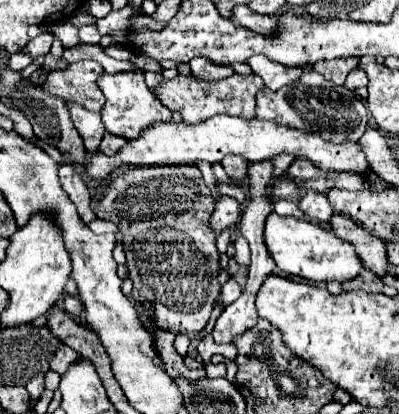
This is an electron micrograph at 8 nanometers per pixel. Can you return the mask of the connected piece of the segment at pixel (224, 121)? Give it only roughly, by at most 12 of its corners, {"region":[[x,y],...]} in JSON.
{"region":[[216,115],[156,123],[116,157],[84,163],[92,179],[122,165],[246,161],[278,153],[324,171],[366,171],[358,143]]}

